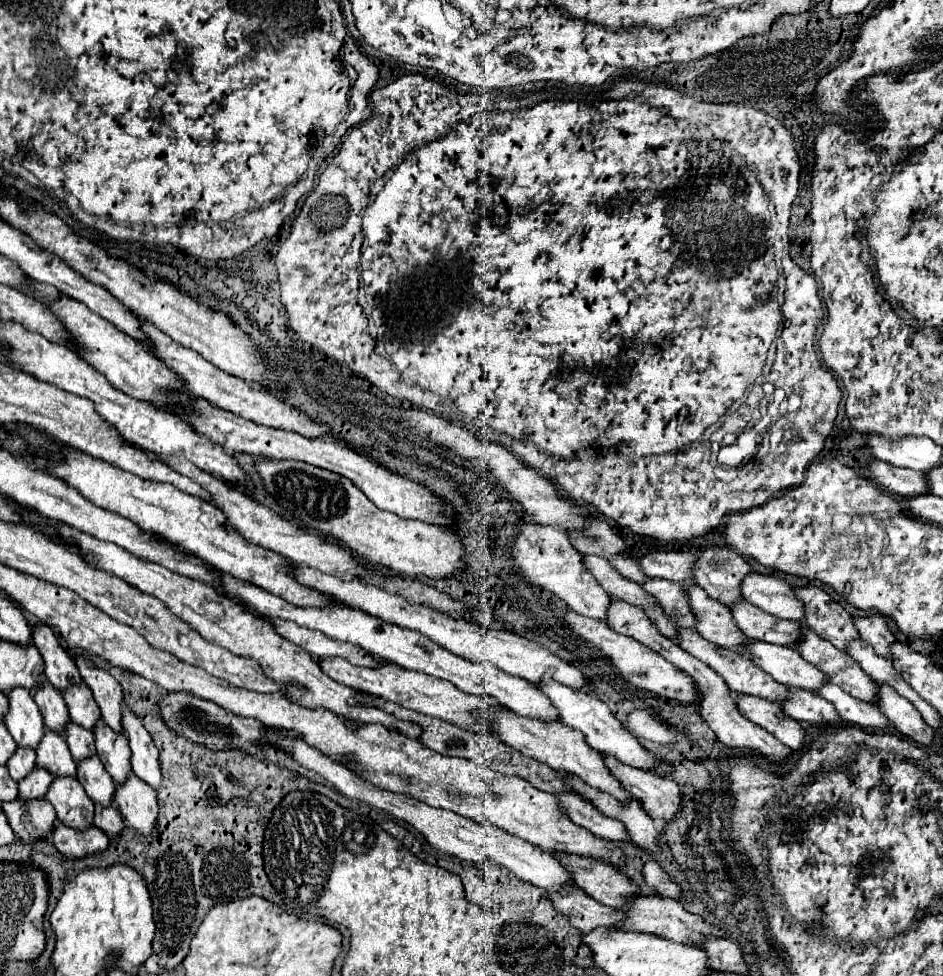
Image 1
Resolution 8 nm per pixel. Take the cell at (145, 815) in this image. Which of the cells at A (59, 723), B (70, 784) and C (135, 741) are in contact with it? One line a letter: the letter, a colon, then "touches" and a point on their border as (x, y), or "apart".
A: apart
B: apart
C: touches (144, 781)

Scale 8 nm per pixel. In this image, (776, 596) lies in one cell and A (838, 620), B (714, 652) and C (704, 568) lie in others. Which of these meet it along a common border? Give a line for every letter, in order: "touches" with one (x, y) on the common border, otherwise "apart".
A: touches (801, 602)
B: apart
C: touches (740, 582)

